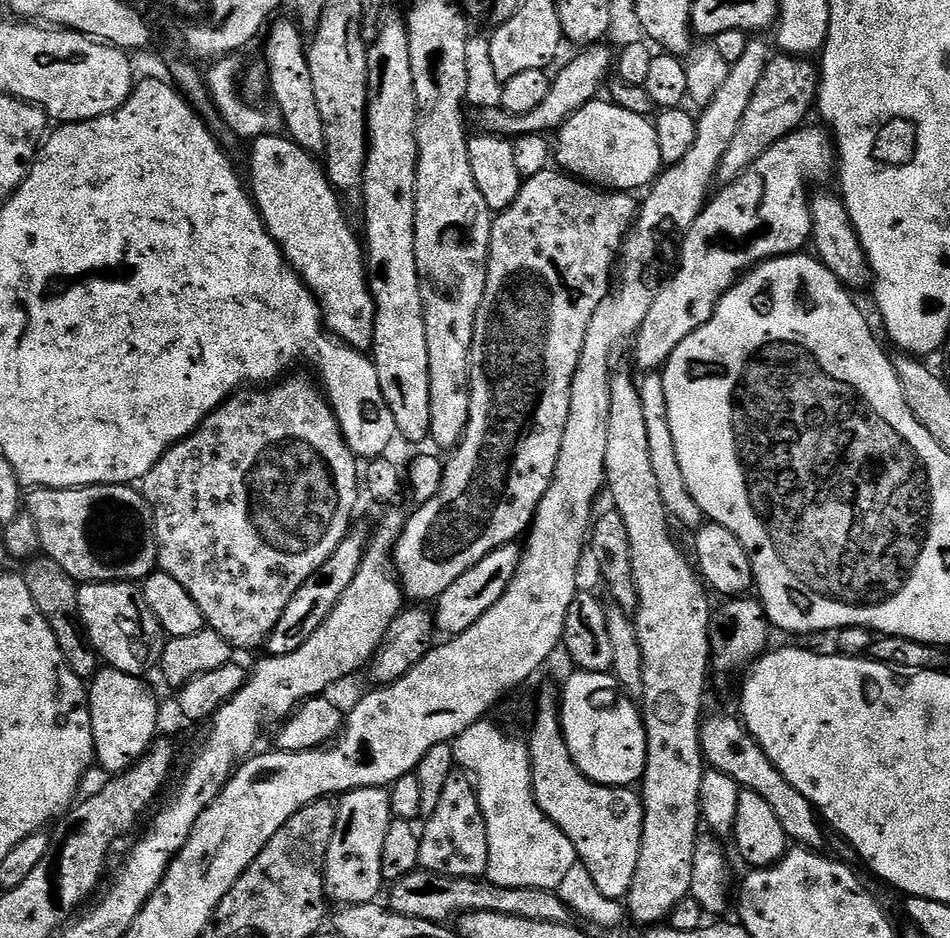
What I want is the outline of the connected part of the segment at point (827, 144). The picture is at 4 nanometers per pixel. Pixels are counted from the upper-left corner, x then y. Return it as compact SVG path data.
M801 126L790 135L782 137L778 143L766 150L766 154L762 154L762 158L758 158L745 172L741 172L736 181L723 185L719 189L721 192L717 191L709 199L700 211L700 217L688 227L682 237L684 245L680 248L680 265L664 285L659 285L654 306L650 306L646 322L642 322L634 337L636 349L632 356L641 368L641 373L652 374L663 369L670 354L674 354L674 350L678 350L678 346L686 342L686 338L690 338L694 330L701 328L712 317L720 299L745 272L766 260L799 253L803 249L800 247L811 241L812 205L808 184L820 184L831 176L833 179L838 157L833 137L823 127L808 127Z

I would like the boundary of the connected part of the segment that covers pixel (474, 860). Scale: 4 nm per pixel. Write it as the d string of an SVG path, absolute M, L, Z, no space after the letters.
M453 774L442 789L437 809L423 821L420 832L420 868L439 876L483 877L488 871L488 831L475 783L467 775Z

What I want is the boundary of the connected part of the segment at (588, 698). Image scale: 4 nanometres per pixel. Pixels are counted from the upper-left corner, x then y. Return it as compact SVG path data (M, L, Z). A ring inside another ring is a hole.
M573 671L573 676L564 684L564 693L559 693L560 721L566 738L566 746L570 748L570 757L577 764L582 775L594 783L632 786L644 775L646 766L646 730L644 718L639 707L634 705L633 697L620 687L615 676L607 672Z

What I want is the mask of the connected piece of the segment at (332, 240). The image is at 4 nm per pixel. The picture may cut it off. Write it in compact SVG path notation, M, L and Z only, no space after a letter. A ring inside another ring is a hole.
M277 134L275 136L259 136L258 139L251 141L250 148L252 153L248 156L248 172L252 175L252 184L250 180L250 195L260 212L260 217L264 219L264 224L268 228L268 232L274 238L274 242L284 252L284 257L288 260L288 265L294 269L299 276L304 279L304 284L316 296L316 300L320 304L322 313L322 323L331 335L343 344L348 344L352 348L361 350L371 349L372 339L374 338L374 318L376 317L376 300L372 297L372 292L368 288L368 269L366 267L366 248L362 243L361 237L352 229L352 224L348 221L348 216L344 213L344 208L340 205L342 200L341 193L332 187L332 183L328 180L328 173L324 170L324 165L315 155L306 152L302 146L288 138L287 135Z

